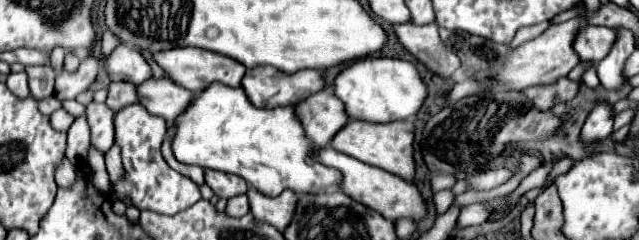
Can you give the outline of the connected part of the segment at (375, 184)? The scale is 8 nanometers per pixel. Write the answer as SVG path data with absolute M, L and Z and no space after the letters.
M315 147L309 163L319 163L319 165L333 167L333 169L341 171L341 175L343 175L341 191L345 195L349 195L351 199L371 207L373 211L379 211L383 217L387 217L391 221L397 221L401 217L411 217L411 219L419 221L421 217L425 217L427 207L419 195L419 189L413 183L409 183L409 181L405 181L393 173L387 173L383 169L375 169L373 165L365 165L365 163L361 163L349 155L341 155L333 147Z

